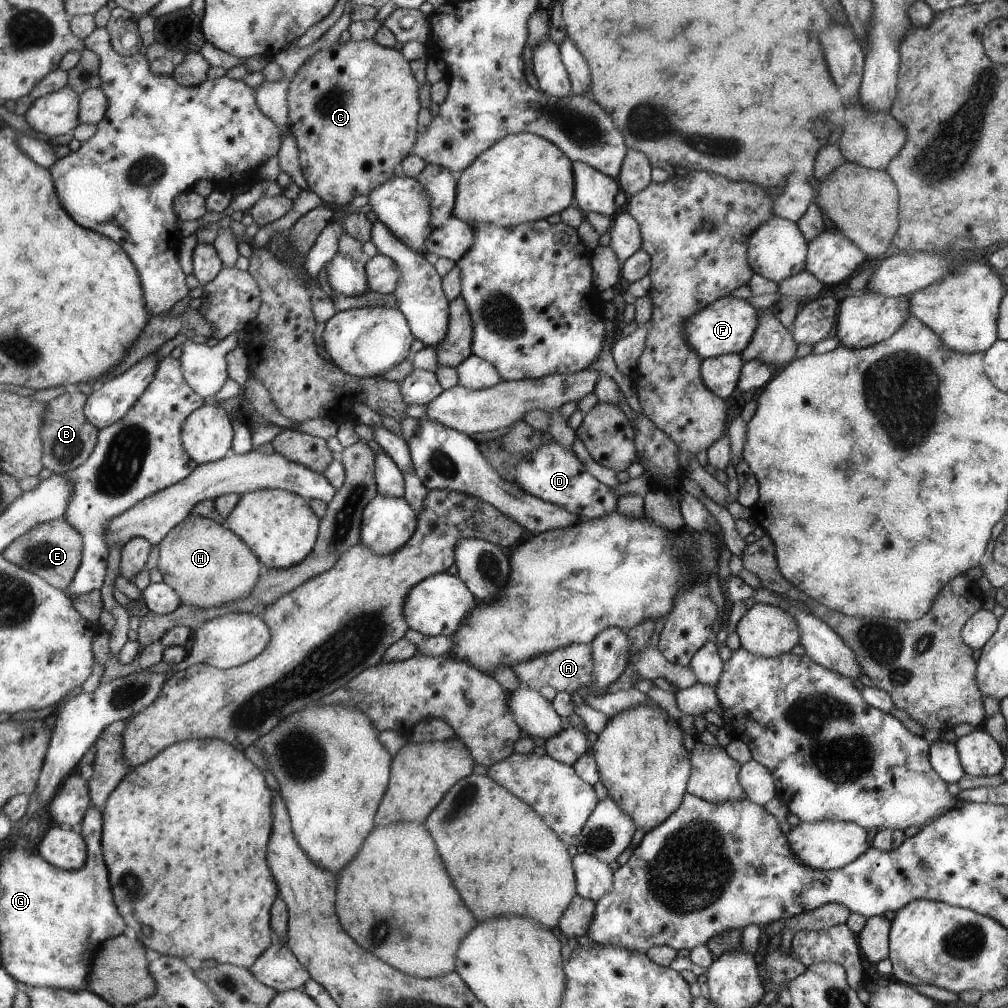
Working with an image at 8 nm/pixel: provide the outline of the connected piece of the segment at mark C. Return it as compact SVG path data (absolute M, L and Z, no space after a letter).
M350 38L346 41L335 42L324 49L315 51L301 66L296 68L291 80L288 81L287 89L288 102L288 133L296 140L298 150L298 160L302 176L306 181L308 190L314 192L323 203L338 204L345 206L354 196L368 194L382 182L397 174L401 162L413 150L417 136L417 112L419 112L419 102L417 102L417 82L411 74L409 64L403 60L403 55L393 49L377 44L372 39L354 41Z

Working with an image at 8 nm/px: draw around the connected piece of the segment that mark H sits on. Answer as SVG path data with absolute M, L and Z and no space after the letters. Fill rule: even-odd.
M189 515L159 544L158 570L185 604L208 609L233 603L252 594L265 568L240 537L216 520Z

